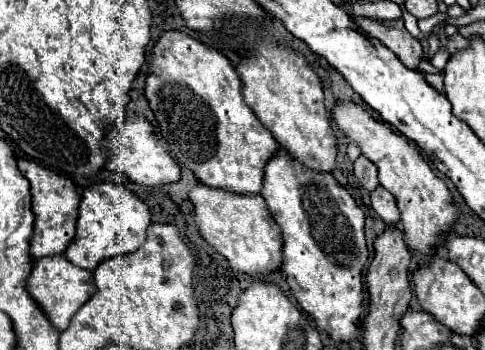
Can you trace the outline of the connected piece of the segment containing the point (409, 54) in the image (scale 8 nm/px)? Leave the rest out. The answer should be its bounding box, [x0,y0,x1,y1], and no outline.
[354,18,424,70]

